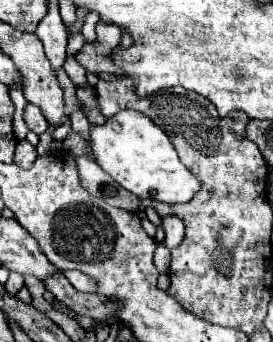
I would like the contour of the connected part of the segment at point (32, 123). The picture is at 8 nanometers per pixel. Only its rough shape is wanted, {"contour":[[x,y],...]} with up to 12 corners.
{"contour":[[36,105],[24,109],[24,121],[36,135],[48,129]]}

